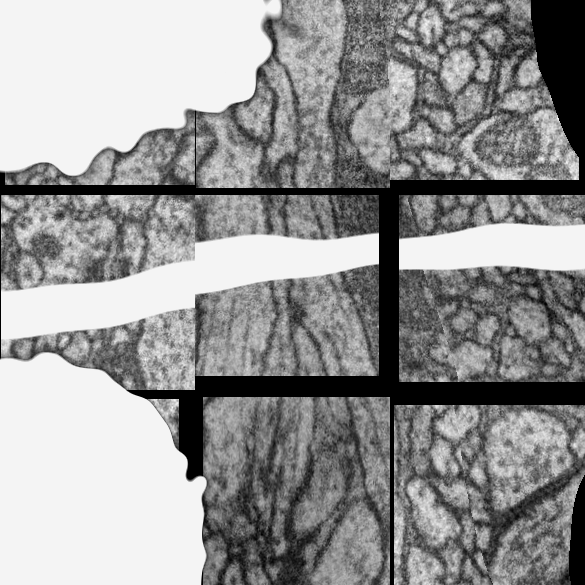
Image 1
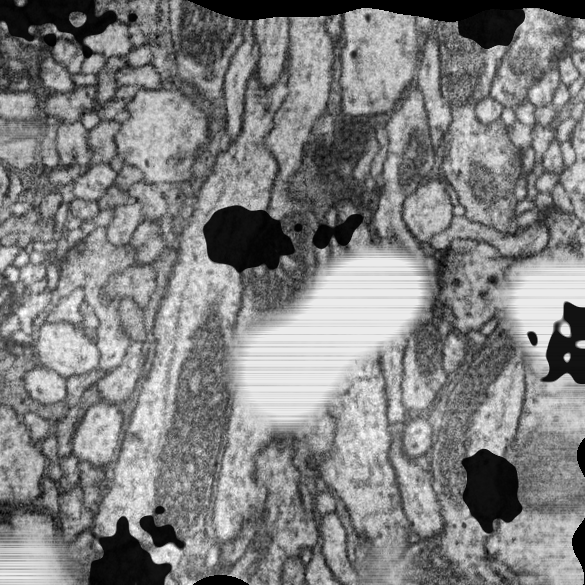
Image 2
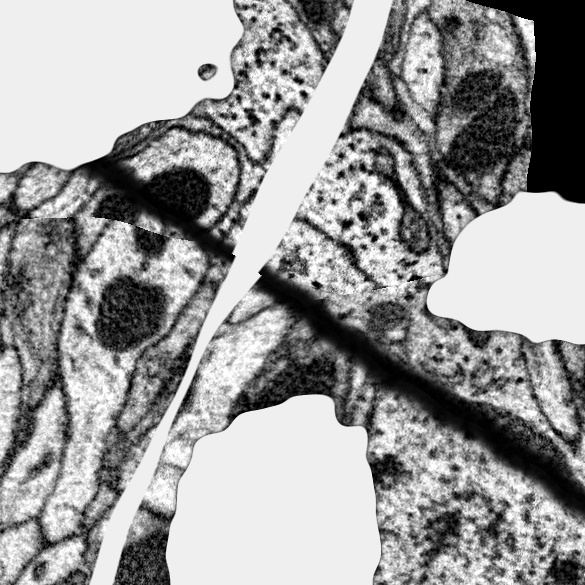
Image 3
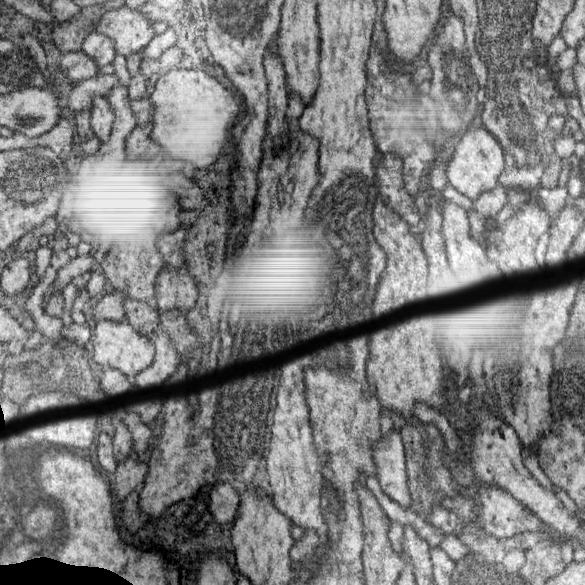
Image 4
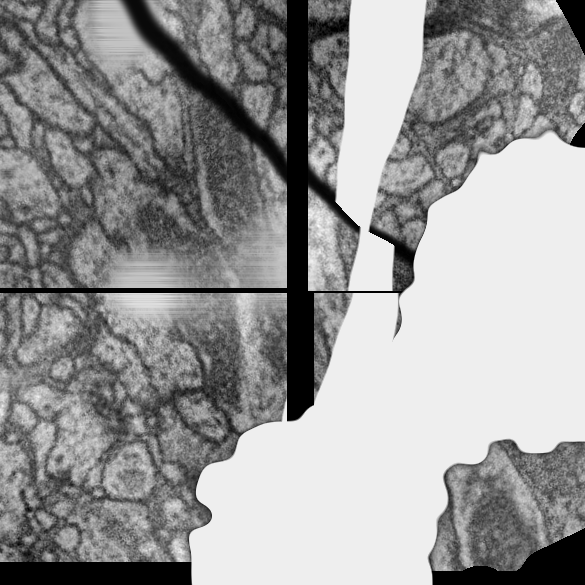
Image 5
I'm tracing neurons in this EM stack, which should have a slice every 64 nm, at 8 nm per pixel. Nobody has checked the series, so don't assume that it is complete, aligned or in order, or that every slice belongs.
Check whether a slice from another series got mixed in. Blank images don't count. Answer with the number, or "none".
3

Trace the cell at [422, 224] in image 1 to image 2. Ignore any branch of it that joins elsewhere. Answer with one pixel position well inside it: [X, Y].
[120, 231]

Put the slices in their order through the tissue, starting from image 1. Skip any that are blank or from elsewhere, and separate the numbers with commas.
1, 5, 4, 2

